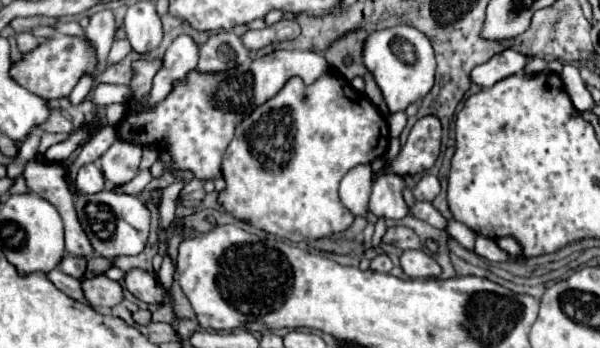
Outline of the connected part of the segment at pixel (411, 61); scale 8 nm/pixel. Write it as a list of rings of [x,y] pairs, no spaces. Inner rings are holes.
[[[395,26],[371,34],[365,42],[363,62],[367,70],[375,76],[391,114],[405,112],[409,104],[419,102],[433,88],[433,72],[435,72],[433,48],[427,36],[415,30],[413,26]]]

